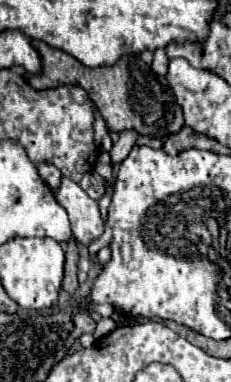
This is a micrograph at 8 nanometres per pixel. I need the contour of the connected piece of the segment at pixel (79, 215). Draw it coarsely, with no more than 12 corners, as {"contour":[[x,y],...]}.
{"contour":[[61,177],[55,197],[69,213],[77,243],[103,233],[103,219],[75,181]]}

